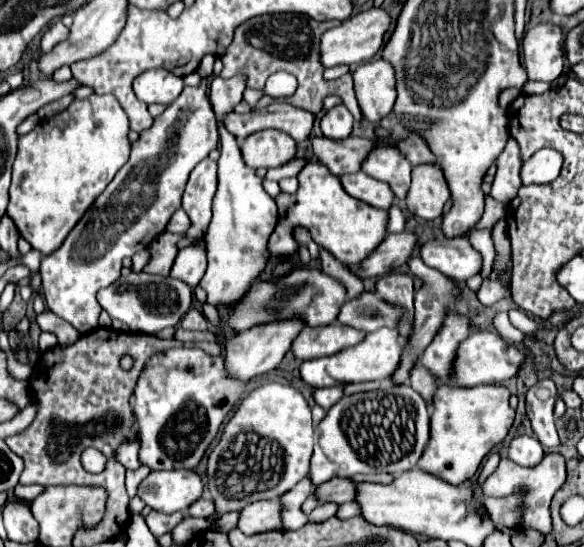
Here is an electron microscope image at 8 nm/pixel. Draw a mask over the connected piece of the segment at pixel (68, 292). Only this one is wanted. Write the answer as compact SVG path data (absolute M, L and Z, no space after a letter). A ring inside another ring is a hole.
M202 80L198 88L184 88L176 102L156 116L148 130L140 132L140 138L132 142L128 162L118 170L116 178L86 210L62 246L42 260L40 274L48 310L70 322L80 334L96 330L102 312L96 292L120 276L126 256L148 248L166 230L170 216L180 208L188 174L208 158L216 144L216 116L208 102L208 84Z

